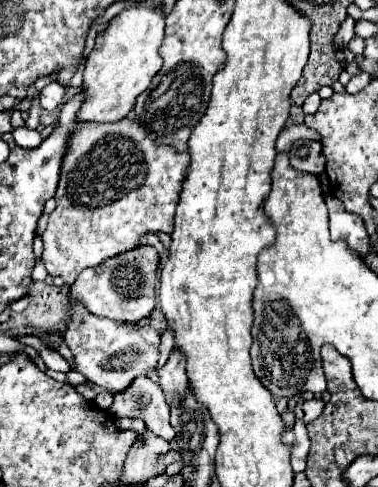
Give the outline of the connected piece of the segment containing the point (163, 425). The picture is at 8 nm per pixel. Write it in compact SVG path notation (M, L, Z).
M137 377L123 393L115 393L115 401L109 407L115 417L137 417L143 419L147 429L157 437L170 442L175 429L169 423L169 407L163 391L149 377Z

